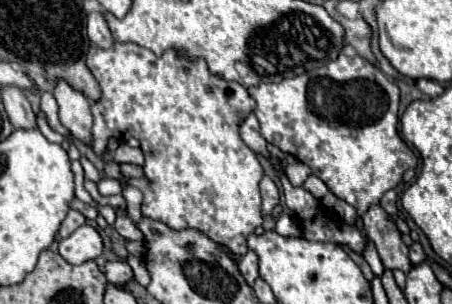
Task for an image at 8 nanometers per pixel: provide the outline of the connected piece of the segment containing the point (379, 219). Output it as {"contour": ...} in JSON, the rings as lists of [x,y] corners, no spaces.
{"contour":[[[380,205],[370,207],[368,213],[362,215],[362,225],[366,227],[366,235],[376,243],[384,267],[402,269],[404,273],[412,269],[412,263],[408,259],[408,247],[404,245],[398,227]]]}

